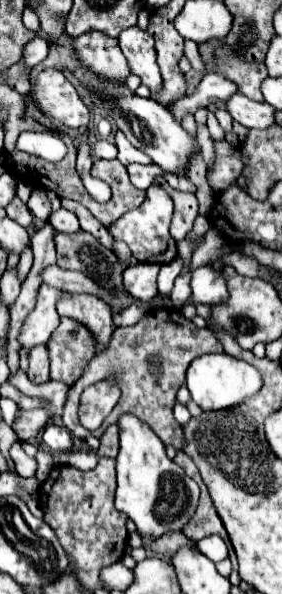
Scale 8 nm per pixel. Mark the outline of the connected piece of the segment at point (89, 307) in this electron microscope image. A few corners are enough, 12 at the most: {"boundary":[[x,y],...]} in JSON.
{"boundary":[[69,294],[57,312],[85,324],[103,352],[115,330],[111,308],[91,294]]}

